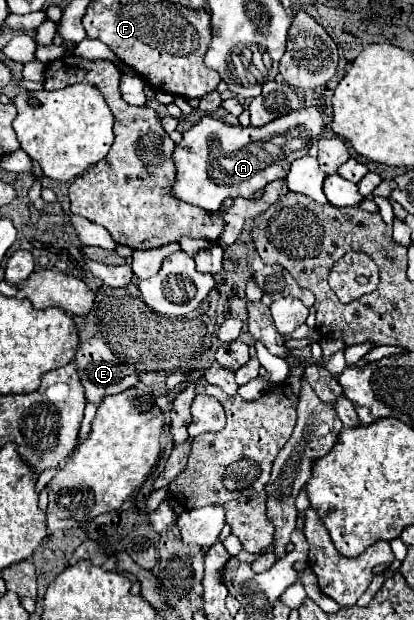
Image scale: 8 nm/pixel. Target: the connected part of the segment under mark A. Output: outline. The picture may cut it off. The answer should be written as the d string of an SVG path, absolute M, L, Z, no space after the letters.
M315 107L291 111L263 127L229 125L215 117L203 117L197 125L183 131L181 143L173 149L175 183L169 193L205 211L217 211L227 197L251 199L267 183L285 179L291 163L307 155L321 129L323 117Z

